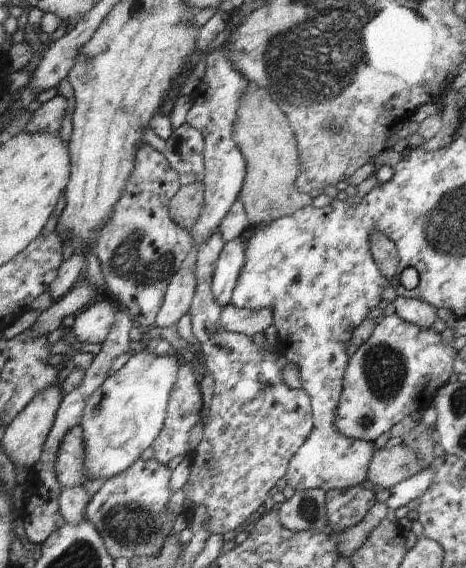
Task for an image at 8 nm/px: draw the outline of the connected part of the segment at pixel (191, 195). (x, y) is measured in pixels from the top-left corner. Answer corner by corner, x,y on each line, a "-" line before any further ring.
194,182
181,186
178,193
170,200
168,211
170,218
189,232
196,224
205,204
205,187
203,182

